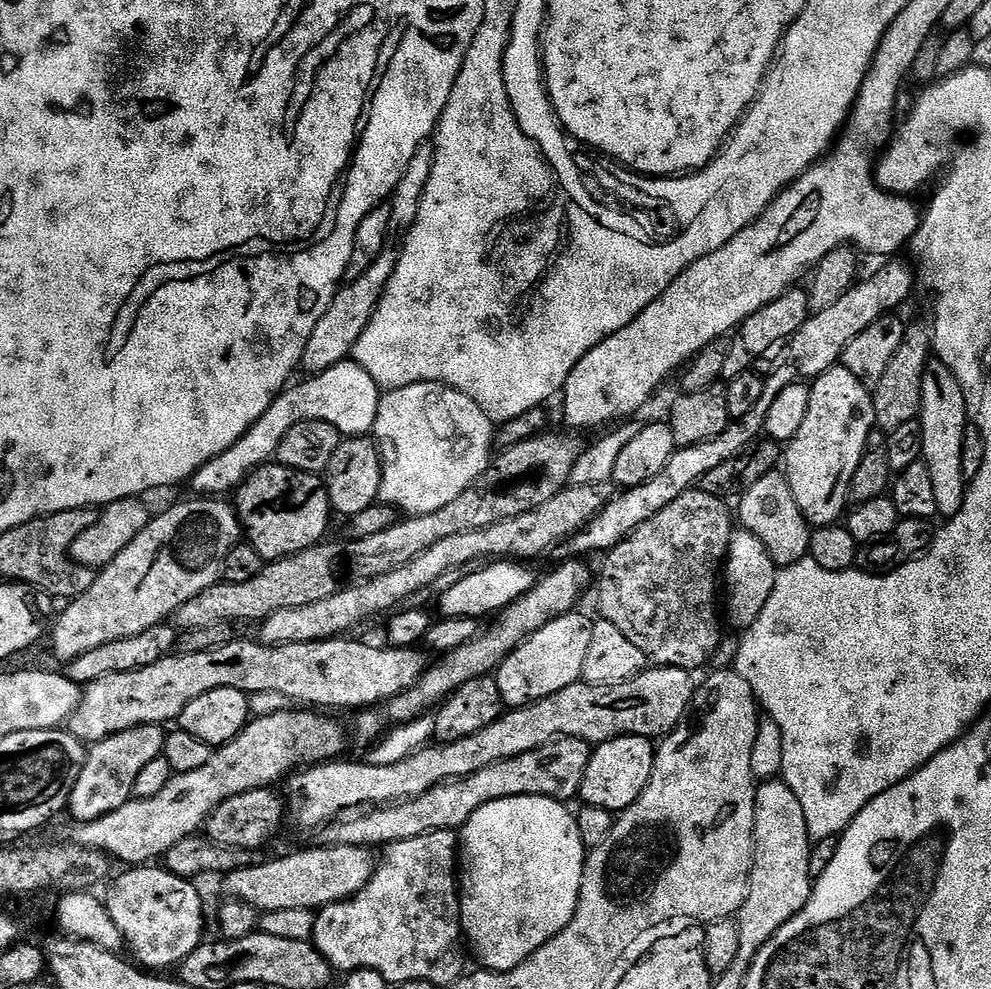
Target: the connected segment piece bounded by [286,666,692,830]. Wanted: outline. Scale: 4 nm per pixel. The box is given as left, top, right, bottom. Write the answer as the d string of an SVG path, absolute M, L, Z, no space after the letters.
M652 666L642 674L635 676L630 682L622 682L618 686L594 686L583 682L571 684L566 686L566 690L558 690L558 694L550 694L550 698L542 698L533 704L505 711L504 715L499 716L494 723L486 726L486 730L478 730L478 734L470 734L470 738L458 738L458 742L449 744L429 743L396 765L374 765L371 762L351 764L350 761L343 760L344 758L337 758L329 764L317 762L287 777L286 796L290 801L291 811L292 808L296 811L297 822L304 828L319 830L331 820L336 819L341 812L348 811L349 808L412 800L436 784L443 784L446 780L461 780L463 776L482 770L482 766L490 766L499 760L514 758L530 750L538 750L543 744L549 744L551 740L561 736L573 736L579 740L587 740L593 746L605 744L607 740L613 740L619 736L663 738L681 727L680 719L683 718L684 711L687 710L688 703L692 700L692 680L688 676L691 675L683 668Z

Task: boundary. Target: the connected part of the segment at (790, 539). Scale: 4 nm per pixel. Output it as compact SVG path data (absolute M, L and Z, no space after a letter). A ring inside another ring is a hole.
M773 470L767 472L762 478L758 478L758 482L754 482L754 486L750 486L739 497L740 516L738 512L738 520L742 523L743 531L754 534L754 538L758 538L758 542L762 542L762 546L766 546L766 550L770 554L770 558L775 562L777 569L789 568L790 565L796 564L800 560L808 556L808 547L810 546L810 538L813 529L810 527L808 520L802 514L802 510L798 510L798 502L794 502L794 494L790 490L790 482L783 471Z

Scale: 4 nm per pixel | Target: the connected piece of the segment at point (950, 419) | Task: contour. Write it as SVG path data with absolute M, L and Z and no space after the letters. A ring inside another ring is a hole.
M929 361L923 376L923 398L921 400L920 425L922 426L921 459L933 479L934 499L938 501L938 513L947 518L962 510L962 502L966 491L966 481L962 474L962 442L968 427L967 393L961 388L956 375L944 363Z

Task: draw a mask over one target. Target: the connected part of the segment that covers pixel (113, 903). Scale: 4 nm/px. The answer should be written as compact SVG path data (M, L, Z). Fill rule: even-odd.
M163 866L152 867L129 867L111 881L112 893L106 896L108 913L141 969L175 969L205 939L204 900L191 879L176 876Z

